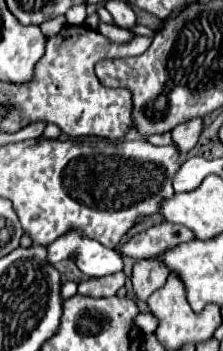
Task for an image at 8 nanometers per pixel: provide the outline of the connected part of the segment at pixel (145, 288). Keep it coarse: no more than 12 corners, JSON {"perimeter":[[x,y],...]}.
{"perimeter":[[140,259],[132,287],[146,301],[166,283],[170,271],[158,259]]}

